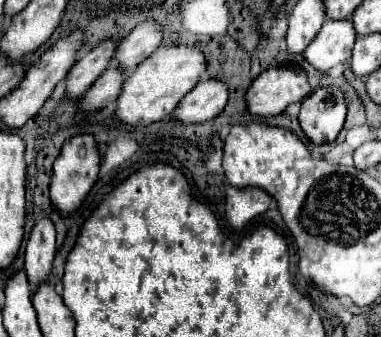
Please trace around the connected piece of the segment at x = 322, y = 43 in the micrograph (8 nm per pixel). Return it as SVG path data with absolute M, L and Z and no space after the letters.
M328 20L322 24L322 30L304 50L304 58L320 72L328 72L330 68L344 64L350 60L354 48L356 32L352 28L352 20Z

